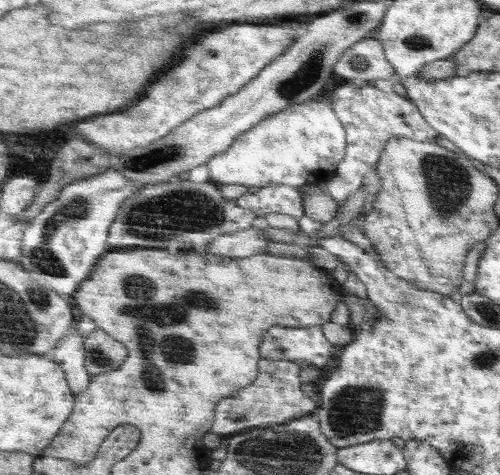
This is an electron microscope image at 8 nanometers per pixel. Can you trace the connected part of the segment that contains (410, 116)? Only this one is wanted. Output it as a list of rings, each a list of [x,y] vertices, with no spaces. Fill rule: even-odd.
[[[347,83],[334,89],[331,97],[333,107],[337,109],[337,115],[341,115],[341,123],[347,127],[347,153],[334,178],[327,182],[320,182],[320,187],[323,192],[328,191],[329,198],[333,199],[337,205],[360,190],[366,173],[376,172],[377,163],[381,159],[380,155],[389,139],[403,137],[418,142],[433,142],[463,154],[463,151],[457,149],[452,141],[440,135],[440,132],[428,123],[411,99],[395,91],[379,90],[368,83]]]

